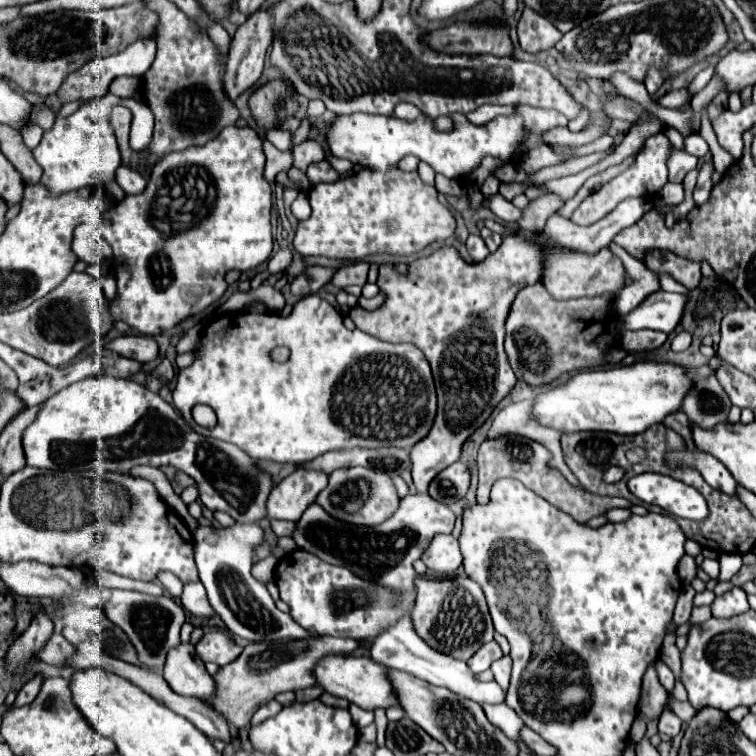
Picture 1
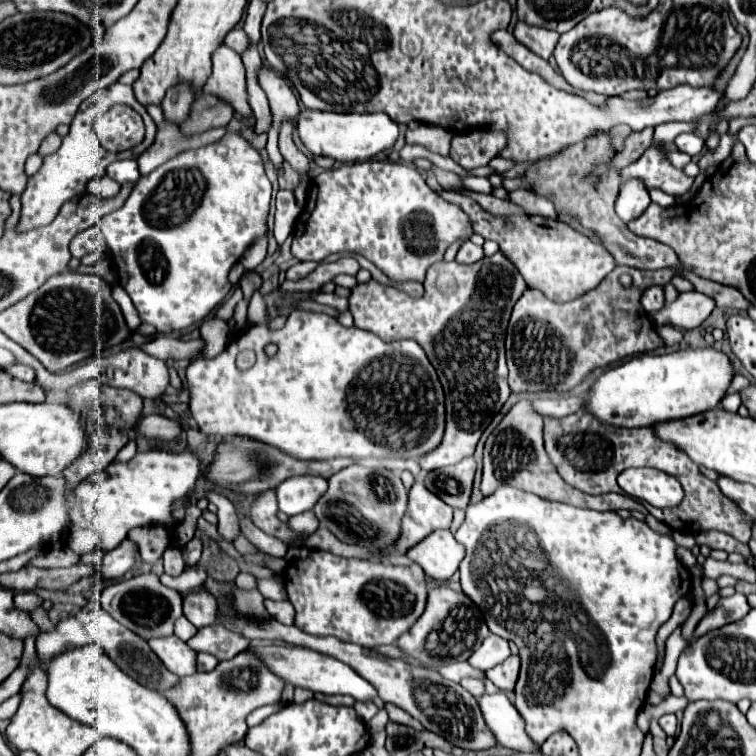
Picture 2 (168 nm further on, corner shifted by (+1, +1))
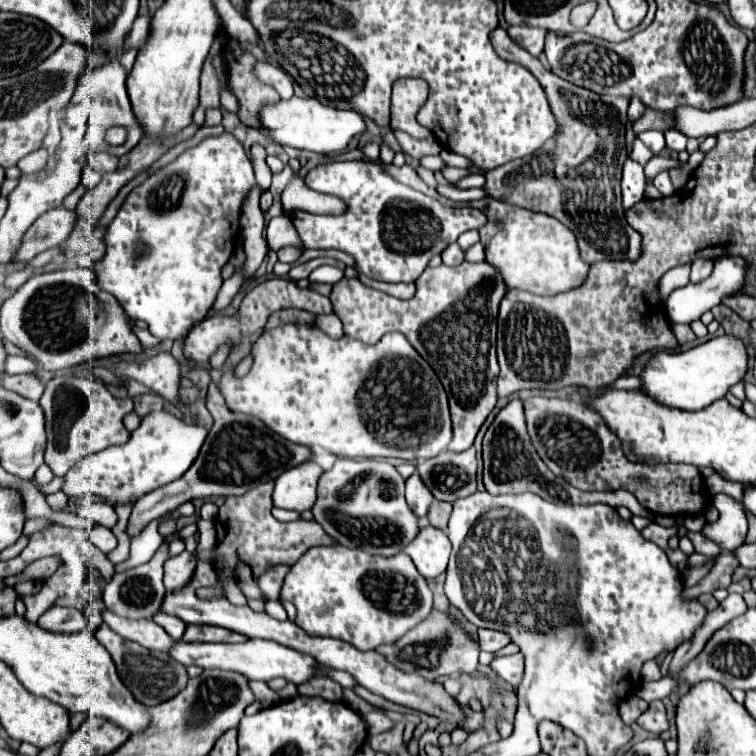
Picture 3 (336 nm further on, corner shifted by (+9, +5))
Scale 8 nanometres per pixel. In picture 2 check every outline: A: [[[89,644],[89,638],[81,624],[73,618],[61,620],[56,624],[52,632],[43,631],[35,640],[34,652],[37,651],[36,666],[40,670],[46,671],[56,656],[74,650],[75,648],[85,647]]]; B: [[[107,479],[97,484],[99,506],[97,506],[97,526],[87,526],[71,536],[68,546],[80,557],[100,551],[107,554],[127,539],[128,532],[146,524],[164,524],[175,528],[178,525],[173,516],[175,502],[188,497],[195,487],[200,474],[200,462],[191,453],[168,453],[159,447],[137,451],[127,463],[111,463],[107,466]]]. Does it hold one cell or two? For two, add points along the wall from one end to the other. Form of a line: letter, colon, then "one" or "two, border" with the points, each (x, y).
A: one
B: one

